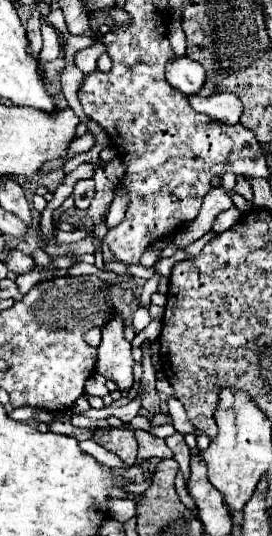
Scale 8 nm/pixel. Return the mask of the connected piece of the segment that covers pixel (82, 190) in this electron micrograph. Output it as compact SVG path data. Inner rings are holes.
M80 180L74 186L74 206L86 210L94 196L94 180Z

